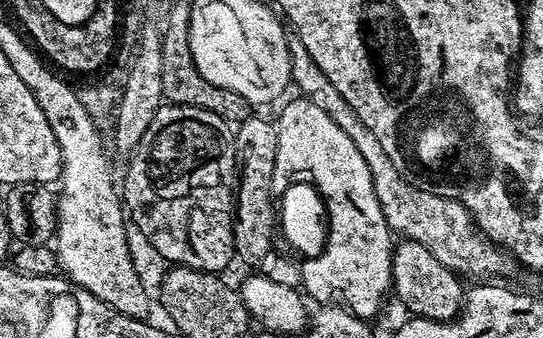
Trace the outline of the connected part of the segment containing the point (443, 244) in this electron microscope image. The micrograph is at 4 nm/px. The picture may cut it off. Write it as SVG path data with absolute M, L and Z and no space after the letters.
M295 37L290 38L290 80L296 87L297 93L303 98L308 98L316 108L324 108L328 116L332 116L333 122L352 139L352 144L356 144L356 149L360 156L364 156L364 164L372 176L372 188L376 188L376 200L380 200L380 208L384 212L386 222L395 235L401 236L407 242L424 244L444 268L448 268L453 274L469 280L510 280L515 277L515 271L511 266L510 258L498 253L489 247L489 242L485 232L474 222L474 218L464 204L456 199L445 198L434 192L424 191L422 188L405 179L396 170L396 165L392 164L388 152L376 140L373 132L368 132L364 120L352 112L348 100L332 88L332 80L320 72L320 64L308 56L308 48L300 44L300 40Z

